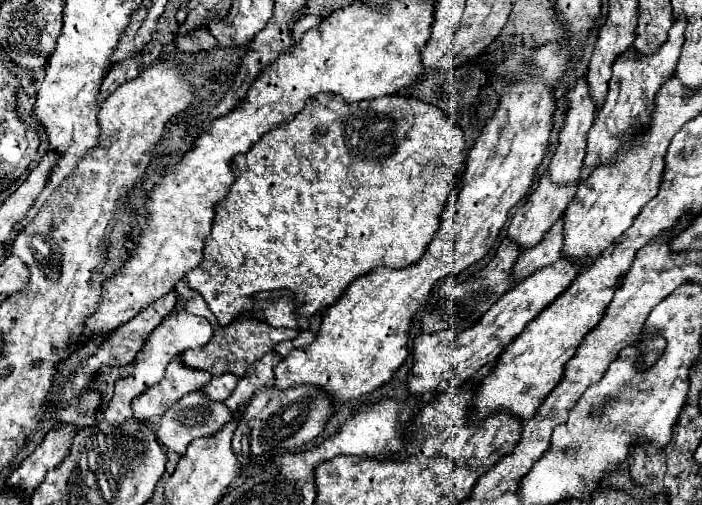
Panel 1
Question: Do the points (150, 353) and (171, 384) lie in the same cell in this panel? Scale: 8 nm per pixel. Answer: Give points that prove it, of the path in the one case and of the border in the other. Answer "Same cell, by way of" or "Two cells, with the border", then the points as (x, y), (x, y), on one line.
Two cells, with the border (134, 419), (132, 401), (149, 388), (156, 386), (163, 379), (167, 366), (177, 356), (180, 356)

